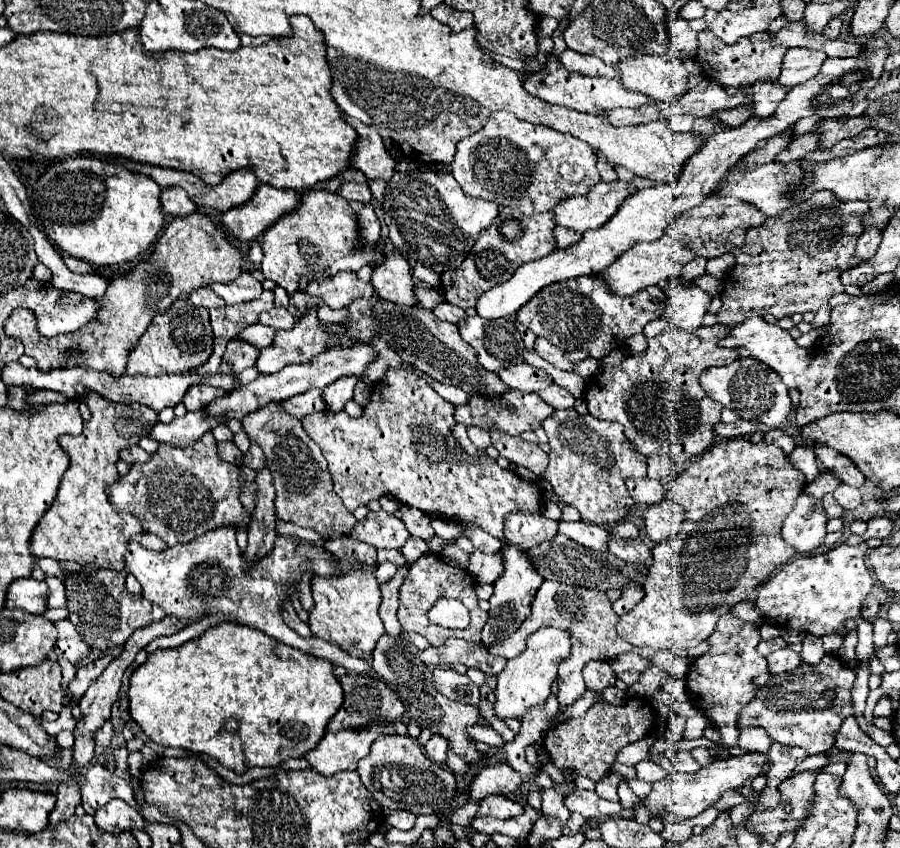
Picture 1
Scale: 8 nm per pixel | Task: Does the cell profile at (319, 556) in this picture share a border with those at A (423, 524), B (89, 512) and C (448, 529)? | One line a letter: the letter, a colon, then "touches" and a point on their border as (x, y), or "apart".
A: apart
B: touches (125, 554)
C: apart

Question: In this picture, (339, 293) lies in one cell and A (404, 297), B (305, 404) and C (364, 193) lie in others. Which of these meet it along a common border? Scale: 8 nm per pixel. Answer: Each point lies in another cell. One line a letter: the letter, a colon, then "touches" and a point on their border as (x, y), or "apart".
A: touches (372, 287)
B: apart
C: apart

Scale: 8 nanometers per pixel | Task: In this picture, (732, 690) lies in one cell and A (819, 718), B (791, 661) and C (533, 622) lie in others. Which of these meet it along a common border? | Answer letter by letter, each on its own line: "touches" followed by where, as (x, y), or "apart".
A: touches (750, 701)
B: touches (767, 665)
C: touches (687, 670)

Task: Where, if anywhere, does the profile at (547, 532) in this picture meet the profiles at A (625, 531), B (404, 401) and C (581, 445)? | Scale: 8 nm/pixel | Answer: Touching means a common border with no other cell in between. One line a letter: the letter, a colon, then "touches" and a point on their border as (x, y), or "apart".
A: apart
B: touches (510, 513)
C: apart

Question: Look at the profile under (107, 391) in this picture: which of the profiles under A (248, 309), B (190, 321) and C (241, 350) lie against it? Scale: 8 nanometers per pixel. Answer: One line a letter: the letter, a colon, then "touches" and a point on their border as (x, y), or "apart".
A: touches (205, 375)
B: touches (158, 375)
C: touches (226, 374)

